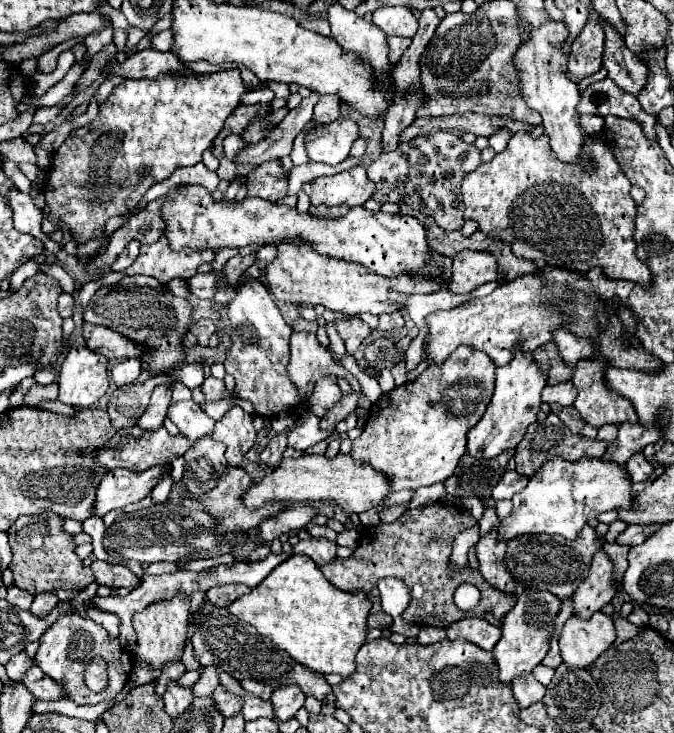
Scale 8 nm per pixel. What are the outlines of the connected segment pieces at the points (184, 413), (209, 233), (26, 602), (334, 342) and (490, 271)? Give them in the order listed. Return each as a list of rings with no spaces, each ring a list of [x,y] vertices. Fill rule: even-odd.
[[[194,401],[172,403],[168,409],[168,417],[178,425],[180,433],[188,441],[196,441],[200,435],[210,435],[214,431],[214,423],[216,423]]]
[[[190,185],[182,195],[174,195],[166,207],[162,207],[162,217],[172,249],[222,249],[252,243],[268,245],[288,237],[302,237],[324,255],[358,261],[372,273],[384,277],[398,277],[400,273],[412,275],[416,269],[432,263],[426,229],[416,217],[370,213],[364,207],[354,207],[340,219],[320,219],[316,215],[298,213],[286,205],[268,203],[256,197],[246,197],[242,201],[214,201],[204,187]]]
[[[12,585],[12,587],[8,587],[8,595],[6,595],[6,599],[8,601],[12,601],[12,605],[16,605],[16,607],[20,607],[20,609],[30,609],[30,605],[32,605],[32,595],[28,593],[28,591],[22,591],[22,589],[18,589],[16,585]]]
[[[328,325],[328,327],[326,327],[326,333],[328,333],[328,337],[330,337],[330,353],[332,353],[332,357],[334,357],[334,359],[344,359],[344,357],[346,357],[344,343],[342,343],[340,335],[336,333],[334,325]]]
[[[462,251],[452,265],[448,291],[452,295],[468,295],[486,281],[496,281],[496,259],[486,251]]]

